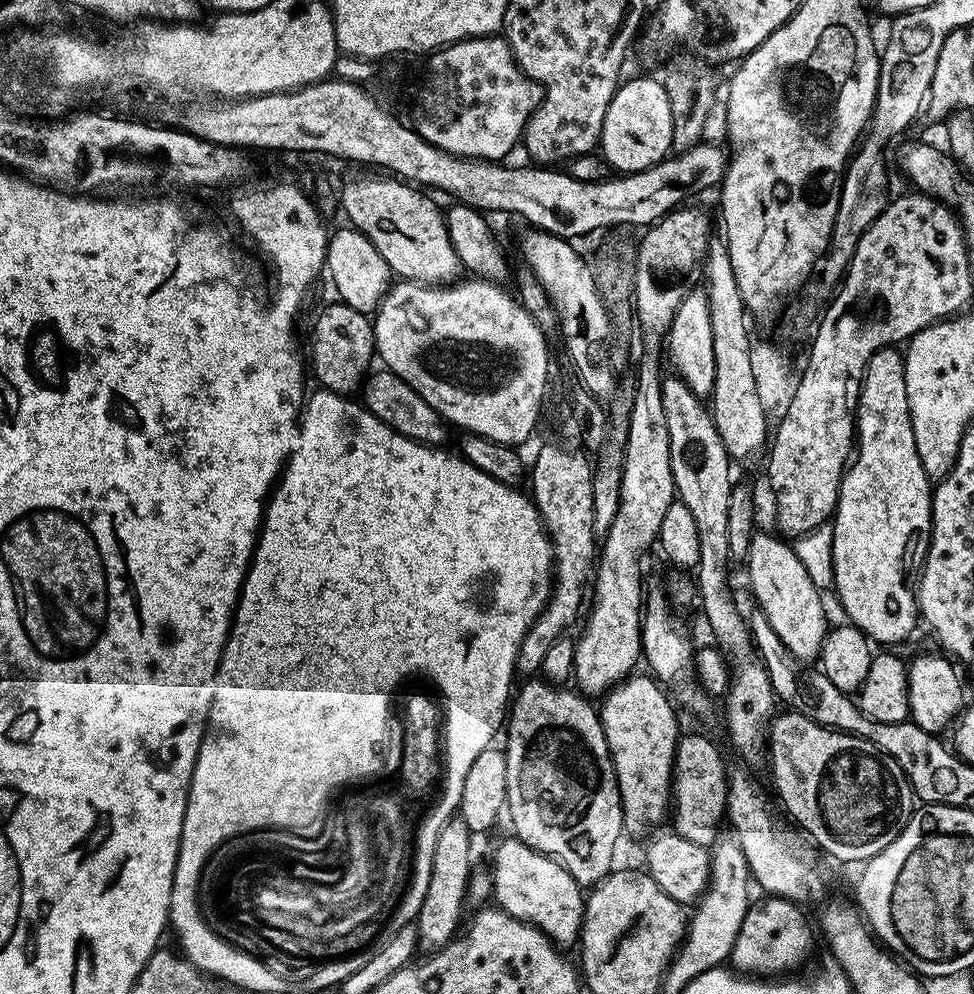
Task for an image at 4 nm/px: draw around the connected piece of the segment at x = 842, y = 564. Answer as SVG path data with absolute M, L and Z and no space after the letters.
M895 347L880 348L868 360L864 368L864 380L860 383L860 399L856 401L856 431L854 455L840 477L840 493L836 499L836 511L831 517L833 530L833 582L834 595L840 599L849 621L864 631L869 641L880 646L896 646L918 624L916 594L904 585L904 555L907 552L923 554L928 550L928 538L932 535L933 481L918 458L918 446L914 442L914 426L910 418L910 402L906 394L906 374L903 355Z

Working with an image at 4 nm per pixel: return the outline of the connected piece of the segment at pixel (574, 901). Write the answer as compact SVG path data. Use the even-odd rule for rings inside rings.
M509 838L497 846L490 871L492 896L503 912L509 912L519 920L526 920L545 932L549 940L561 950L568 950L571 944L573 947L579 941L586 896L582 885L567 872L560 861L537 852L520 840Z

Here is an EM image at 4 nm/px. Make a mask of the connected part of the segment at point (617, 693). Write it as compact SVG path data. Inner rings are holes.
M633 674L617 683L603 697L598 715L608 752L612 755L612 765L616 771L616 785L620 791L620 805L624 811L624 828L632 832L644 832L648 824L656 824L670 812L672 794L672 766L676 760L676 742L682 735L676 712L668 701L669 693L651 675Z

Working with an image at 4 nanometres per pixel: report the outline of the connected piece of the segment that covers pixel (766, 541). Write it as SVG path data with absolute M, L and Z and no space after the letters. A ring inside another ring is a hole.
M760 530L748 543L748 584L756 595L755 603L770 618L774 634L799 660L812 662L820 655L820 647L830 627L830 621L824 617L824 604L820 601L822 592L814 586L810 574L799 561L791 543L783 544L779 535L771 536L768 530Z

